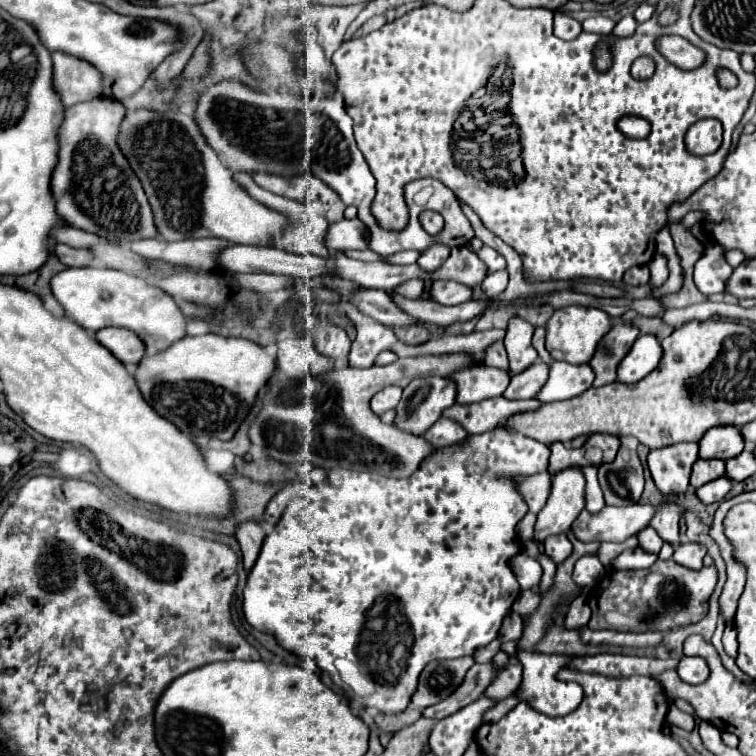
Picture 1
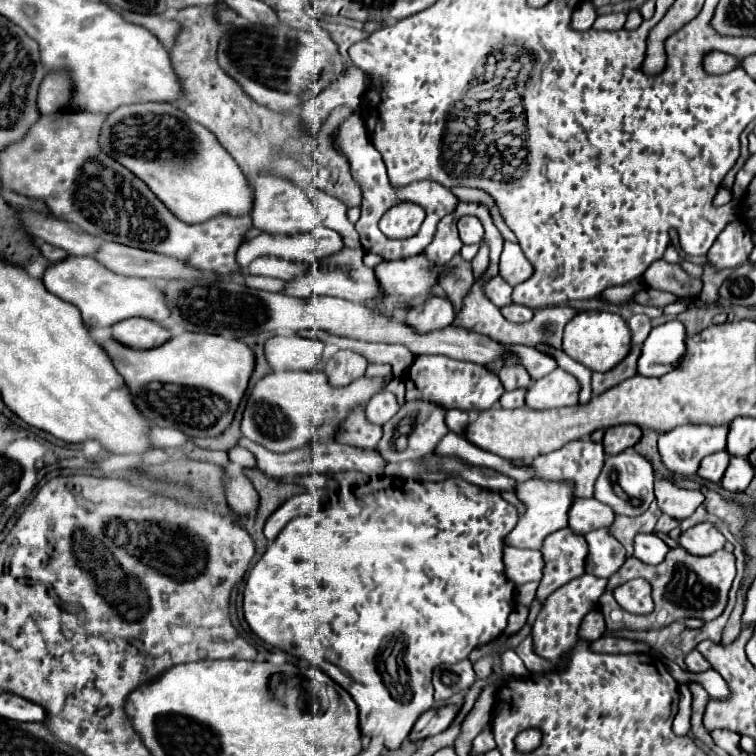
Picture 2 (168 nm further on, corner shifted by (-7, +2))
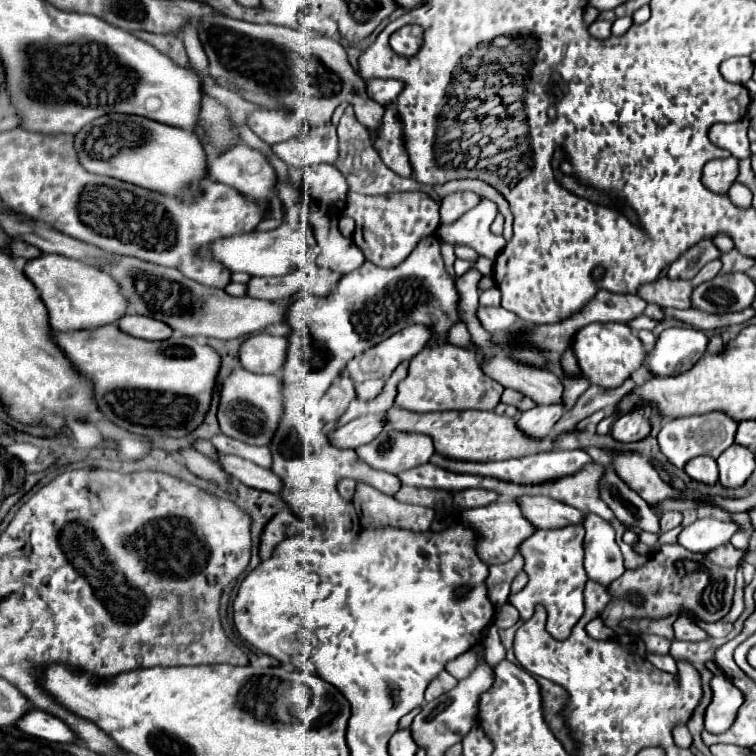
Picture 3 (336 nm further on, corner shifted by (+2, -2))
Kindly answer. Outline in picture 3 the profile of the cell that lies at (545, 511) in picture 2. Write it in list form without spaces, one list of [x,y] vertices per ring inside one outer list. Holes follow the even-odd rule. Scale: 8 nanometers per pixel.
[[[495,501],[491,505],[485,507],[477,507],[477,509],[465,509],[461,513],[461,521],[465,527],[475,529],[477,535],[477,557],[487,561],[487,565],[499,565],[499,563],[507,563],[519,549],[519,543],[529,537],[535,527],[529,525],[527,519],[523,519],[523,515],[519,513],[519,505],[515,501]]]

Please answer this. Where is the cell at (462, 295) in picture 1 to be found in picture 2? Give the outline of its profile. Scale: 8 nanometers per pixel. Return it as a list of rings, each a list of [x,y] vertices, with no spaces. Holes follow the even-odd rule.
[[[428,297],[420,305],[412,307],[406,315],[410,325],[420,331],[444,329],[454,321],[454,303],[448,297]]]

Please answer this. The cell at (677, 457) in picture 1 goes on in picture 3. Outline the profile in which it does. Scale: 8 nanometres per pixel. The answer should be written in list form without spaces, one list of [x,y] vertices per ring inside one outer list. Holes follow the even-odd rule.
[[[713,411],[713,413],[705,413],[705,415],[691,415],[691,417],[671,419],[663,425],[657,439],[659,439],[659,447],[661,447],[663,455],[675,467],[683,469],[683,465],[689,459],[693,459],[695,455],[711,455],[711,457],[717,459],[727,447],[733,445],[735,431],[737,431],[737,421],[735,419],[731,419],[727,413]]]

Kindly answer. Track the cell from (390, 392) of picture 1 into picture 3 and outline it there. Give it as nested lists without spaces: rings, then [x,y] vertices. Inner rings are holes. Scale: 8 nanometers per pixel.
[[[363,415],[347,425],[341,425],[333,429],[327,439],[329,445],[337,449],[357,449],[369,441],[373,441],[383,431],[383,421],[379,421],[379,415]]]

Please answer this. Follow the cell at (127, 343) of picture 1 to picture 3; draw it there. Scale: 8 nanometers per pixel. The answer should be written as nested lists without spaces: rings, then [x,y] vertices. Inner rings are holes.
[[[125,315],[119,319],[119,327],[125,333],[131,333],[133,337],[143,337],[143,339],[151,339],[151,341],[167,339],[173,333],[173,329],[169,325],[165,325],[163,321],[155,321],[151,317],[143,317],[143,315]]]

